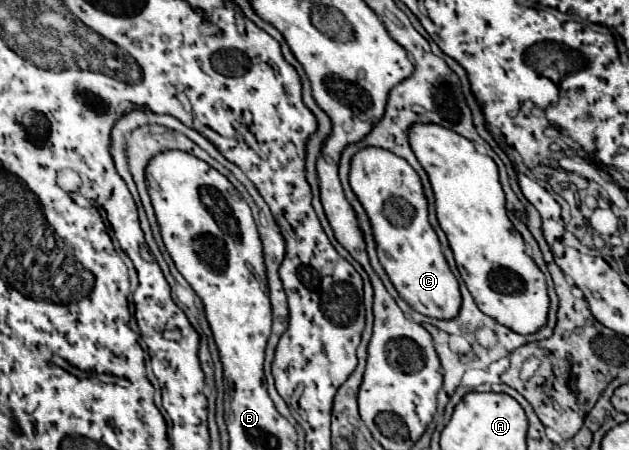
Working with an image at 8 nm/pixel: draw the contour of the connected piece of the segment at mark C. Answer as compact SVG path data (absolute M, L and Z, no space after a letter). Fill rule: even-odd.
M367 147L353 157L349 183L371 219L379 261L399 297L425 317L455 319L461 309L459 283L449 269L437 233L429 223L427 199L417 171L405 163L405 159L397 159L391 151Z

